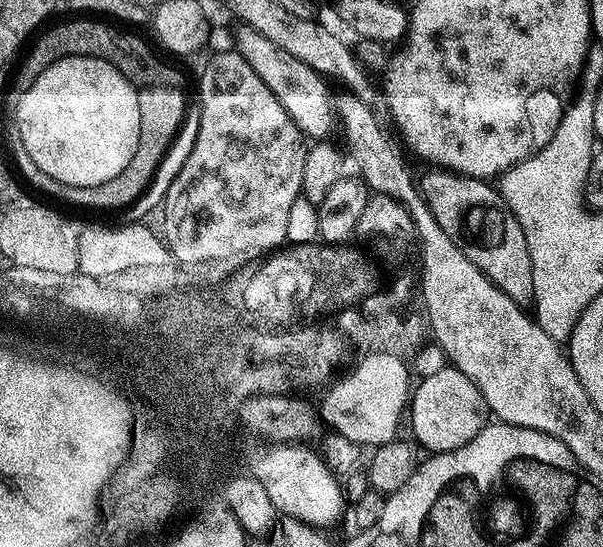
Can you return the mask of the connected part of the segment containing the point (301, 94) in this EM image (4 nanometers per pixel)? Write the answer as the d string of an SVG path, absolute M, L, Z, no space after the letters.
M248 34L240 37L237 54L245 57L253 73L257 73L257 77L261 77L265 85L269 85L273 97L281 101L285 113L289 113L289 117L308 140L326 140L327 134L331 131L331 95L323 84L324 76L309 65L305 65L305 61L297 61L297 57L273 45L273 41L269 41L264 35Z

